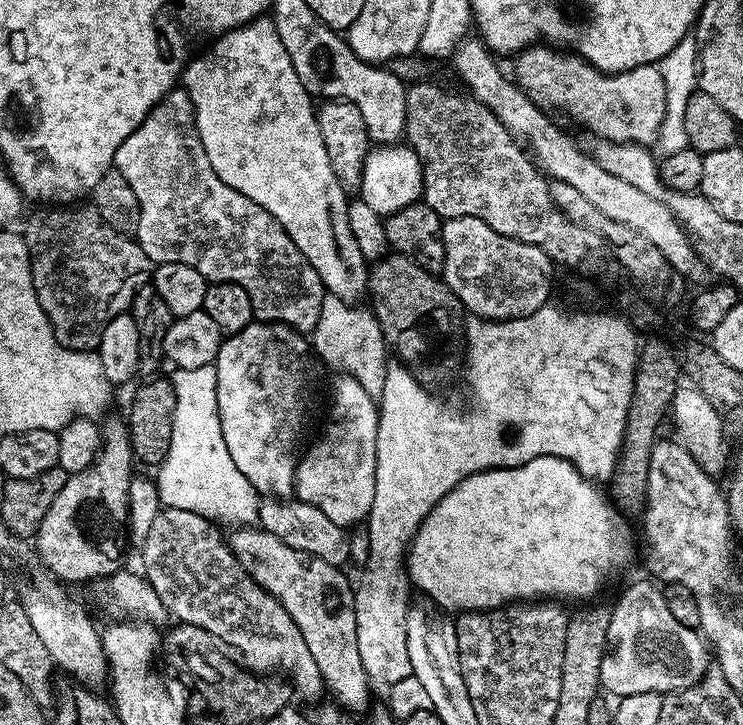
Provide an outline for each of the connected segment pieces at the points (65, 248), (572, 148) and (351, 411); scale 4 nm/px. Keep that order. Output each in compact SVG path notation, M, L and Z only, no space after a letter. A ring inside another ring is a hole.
M40 206L36 213L23 221L22 235L28 253L32 259L32 281L34 282L34 290L38 294L38 302L42 306L42 310L46 314L46 318L50 322L50 326L56 332L58 342L62 346L66 346L75 352L96 352L100 347L100 339L102 338L102 328L109 324L115 316L127 313L132 306L132 299L136 293L136 289L142 285L149 283L154 271L152 259L144 253L142 246L137 244L135 239L130 236L123 236L121 232L114 231L109 224L104 221L98 214L98 210L94 206L88 208L80 208L84 206Z
M479 38L463 39L451 53L451 60L453 66L456 67L457 74L464 76L465 82L468 83L469 90L467 89L467 91L485 104L515 136L516 140L520 142L529 140L532 143L531 151L536 156L540 155L539 163L553 181L561 180L569 183L583 197L591 201L593 206L598 206L606 217L642 233L648 241L658 247L662 256L670 262L673 271L679 277L681 275L684 279L698 284L696 286L707 283L705 280L707 276L710 276L710 269L705 261L697 255L691 237L677 222L673 212L668 210L664 204L649 198L631 184L627 184L625 180L602 170L598 166L598 162L593 160L583 147L580 149L578 145L574 144L551 120L553 117L545 109L538 107L519 84L513 82L509 77L508 81L500 73L500 68L496 65L497 57L488 51L483 40Z
M337 375L332 384L332 409L320 437L299 457L296 465L295 499L314 506L338 527L348 530L351 524L367 521L374 502L374 470L378 446L377 401L354 377Z

